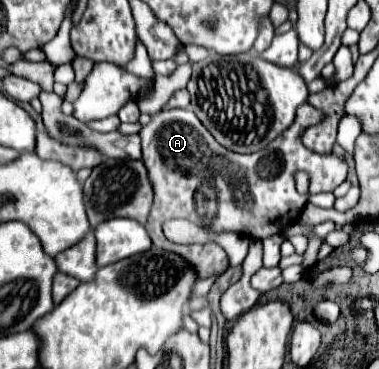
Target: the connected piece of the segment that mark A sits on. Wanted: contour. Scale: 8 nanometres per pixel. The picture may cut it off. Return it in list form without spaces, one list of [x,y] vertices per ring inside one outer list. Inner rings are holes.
[[[304,103],[290,129],[280,133],[268,147],[252,155],[238,155],[222,147],[190,109],[162,109],[152,115],[150,123],[140,129],[142,159],[150,171],[150,181],[154,183],[154,207],[150,223],[146,223],[152,243],[190,259],[198,277],[204,279],[228,269],[226,251],[214,243],[174,245],[162,233],[164,221],[182,217],[214,231],[240,231],[252,239],[266,239],[282,233],[286,225],[298,219],[309,195],[333,192],[346,179],[348,167],[344,159],[334,153],[318,155],[304,147],[302,131],[310,127],[310,123],[318,123],[318,111]],[[300,169],[310,173],[308,193],[304,195],[294,187],[294,171]]]

